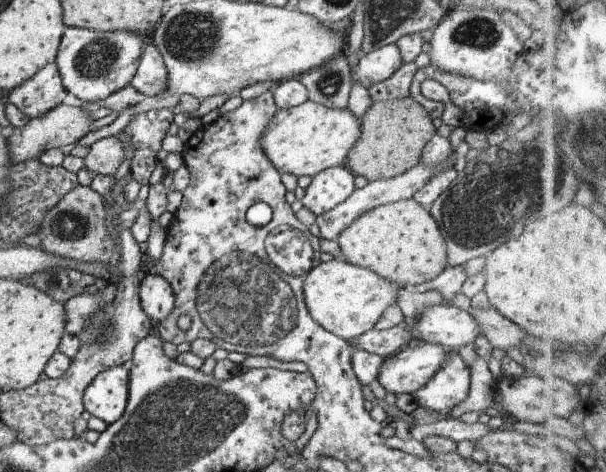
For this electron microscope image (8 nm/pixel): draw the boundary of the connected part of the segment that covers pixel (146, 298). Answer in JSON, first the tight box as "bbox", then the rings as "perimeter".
{"bbox":[139,270,175,324],"perimeter":[[[153,270],[141,281],[139,295],[142,309],[155,324],[170,315],[175,307],[172,285]]]}

